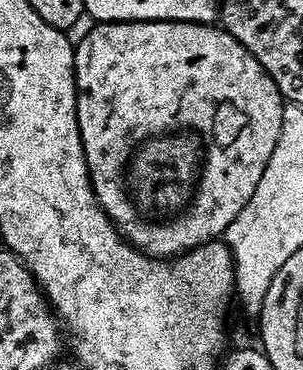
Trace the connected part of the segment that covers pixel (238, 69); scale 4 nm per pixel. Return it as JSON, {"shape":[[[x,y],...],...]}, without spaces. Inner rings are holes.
{"shape":[[[106,21],[96,23],[93,30],[86,35],[80,45],[75,46],[74,52],[76,55],[76,114],[78,115],[78,131],[82,135],[82,147],[88,164],[88,174],[92,180],[92,190],[96,193],[98,203],[101,209],[106,211],[106,215],[116,226],[116,230],[124,236],[126,241],[136,246],[141,253],[147,253],[149,257],[161,259],[178,257],[181,253],[188,253],[202,243],[223,238],[224,232],[230,227],[230,223],[234,223],[238,211],[242,211],[242,207],[246,207],[246,203],[250,203],[250,195],[254,195],[254,187],[258,187],[258,179],[262,179],[262,171],[266,171],[266,167],[270,163],[270,155],[274,155],[278,135],[282,131],[282,111],[286,102],[283,95],[278,91],[274,79],[262,67],[262,63],[258,63],[258,59],[254,59],[254,55],[250,55],[250,51],[246,51],[246,47],[242,47],[242,43],[238,43],[238,39],[234,39],[234,35],[230,35],[222,27],[217,27],[215,24],[199,25],[193,21]]]}

